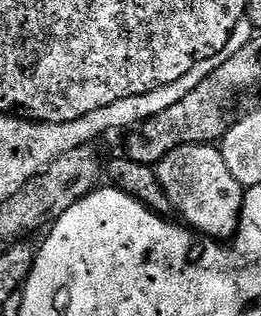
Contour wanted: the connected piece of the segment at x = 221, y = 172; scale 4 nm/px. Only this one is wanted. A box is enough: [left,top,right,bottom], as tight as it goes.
[155,144,245,242]

